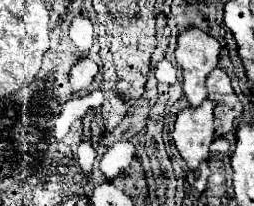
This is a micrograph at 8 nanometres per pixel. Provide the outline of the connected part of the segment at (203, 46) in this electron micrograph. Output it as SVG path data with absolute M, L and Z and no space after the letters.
M189 27L179 33L175 59L183 69L183 91L193 107L207 99L205 79L217 67L221 43L209 33Z

